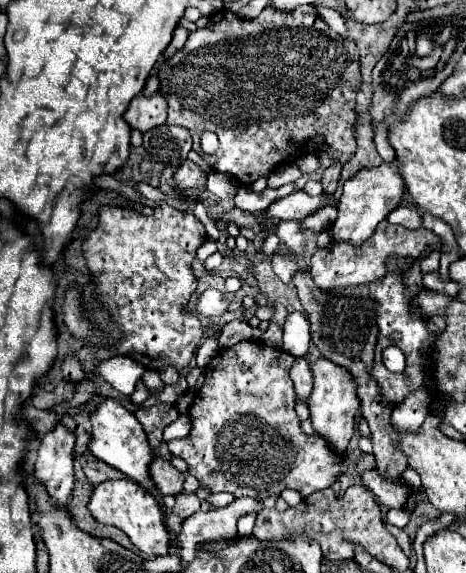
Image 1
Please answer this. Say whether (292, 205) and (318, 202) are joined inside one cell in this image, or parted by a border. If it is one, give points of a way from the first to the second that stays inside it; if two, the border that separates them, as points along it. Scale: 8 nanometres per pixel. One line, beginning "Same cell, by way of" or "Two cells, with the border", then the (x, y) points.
Same cell, by way of (305, 204)

